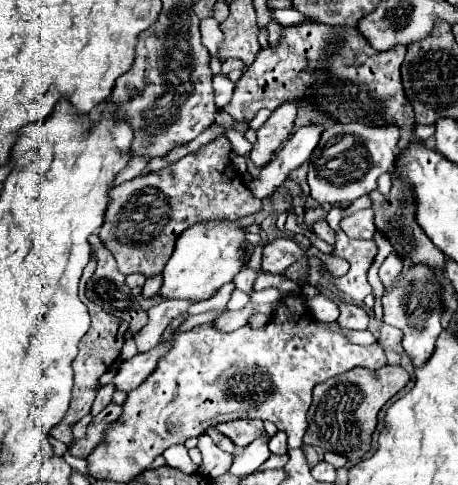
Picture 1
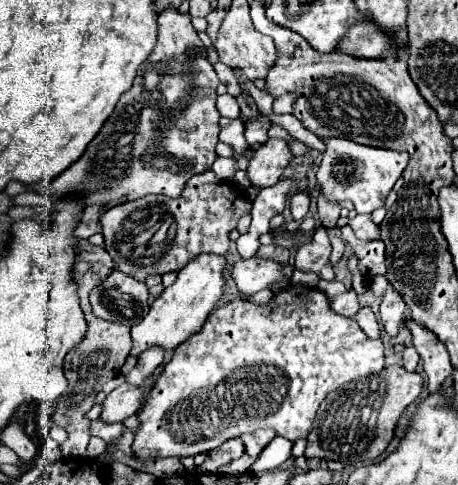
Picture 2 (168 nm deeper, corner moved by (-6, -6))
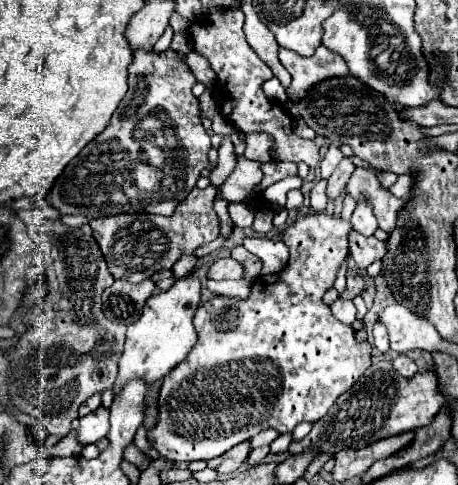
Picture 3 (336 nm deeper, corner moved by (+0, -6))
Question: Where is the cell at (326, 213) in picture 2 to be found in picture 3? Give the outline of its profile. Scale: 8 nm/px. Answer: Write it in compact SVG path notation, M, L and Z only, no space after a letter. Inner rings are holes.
M343 158L343 160L339 162L339 166L335 168L335 172L333 172L333 174L329 176L329 180L327 180L327 198L329 198L329 200L335 200L335 198L341 196L341 192L343 192L347 180L349 180L349 176L351 176L351 172L353 172L353 162L351 162L349 158Z

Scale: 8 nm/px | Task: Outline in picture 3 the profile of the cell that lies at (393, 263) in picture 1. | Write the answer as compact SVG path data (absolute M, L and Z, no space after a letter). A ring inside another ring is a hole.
M381 320L373 326L373 346L383 354L389 350L389 332Z

